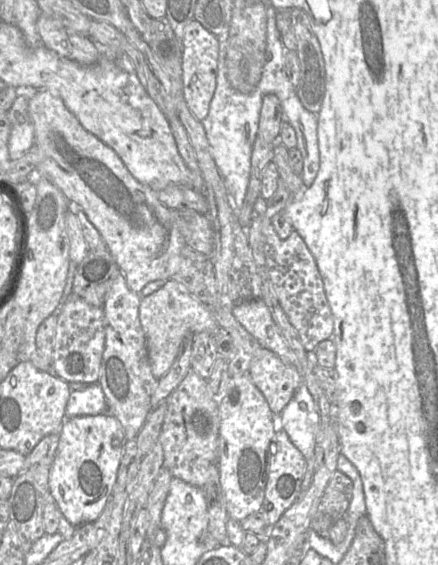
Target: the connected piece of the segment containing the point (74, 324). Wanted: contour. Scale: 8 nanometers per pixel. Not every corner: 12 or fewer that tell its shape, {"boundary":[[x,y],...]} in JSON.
{"boundary":[[70,296],[57,311],[51,371],[99,384],[102,307]]}

